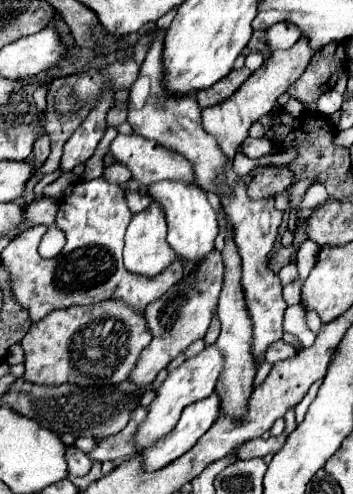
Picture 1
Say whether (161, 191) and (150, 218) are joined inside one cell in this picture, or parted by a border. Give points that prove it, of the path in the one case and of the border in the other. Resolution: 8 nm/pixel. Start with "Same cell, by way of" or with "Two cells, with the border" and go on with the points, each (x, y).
Two cells, with the border (153, 199), (159, 202), (163, 208), (167, 222), (167, 241), (176, 253), (177, 259)

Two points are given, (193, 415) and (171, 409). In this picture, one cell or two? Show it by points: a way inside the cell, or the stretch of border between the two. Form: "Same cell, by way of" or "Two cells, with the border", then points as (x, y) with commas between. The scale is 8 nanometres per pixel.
Two cells, with the border (154, 445), (158, 443), (160, 438), (167, 436), (168, 432), (171, 432), (176, 427), (184, 408), (187, 408), (194, 402), (205, 400), (215, 391)

